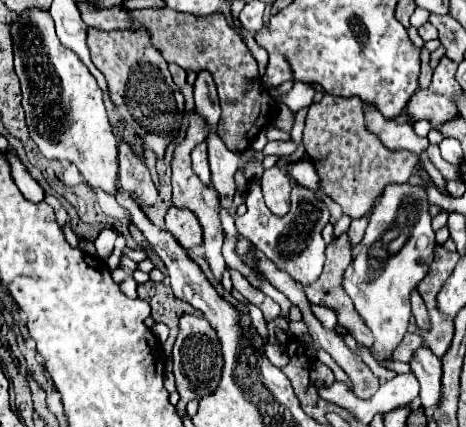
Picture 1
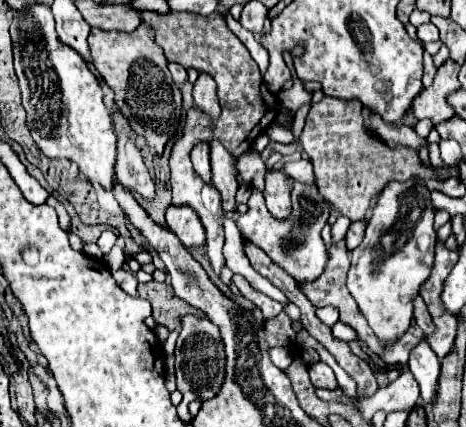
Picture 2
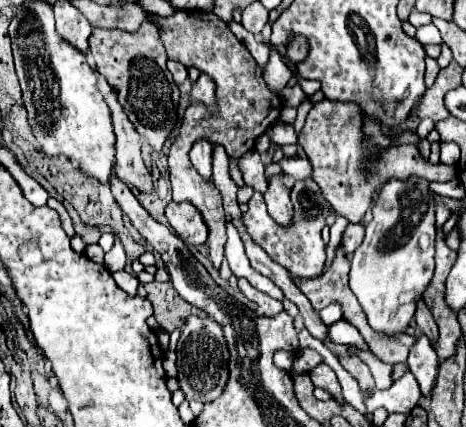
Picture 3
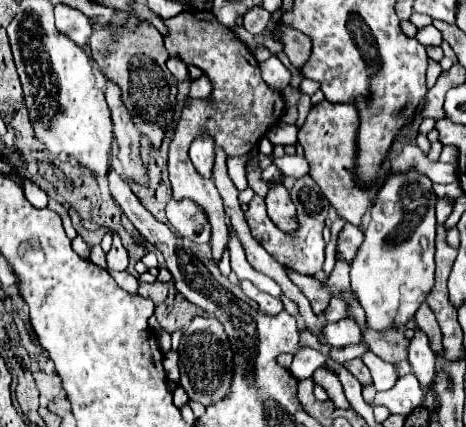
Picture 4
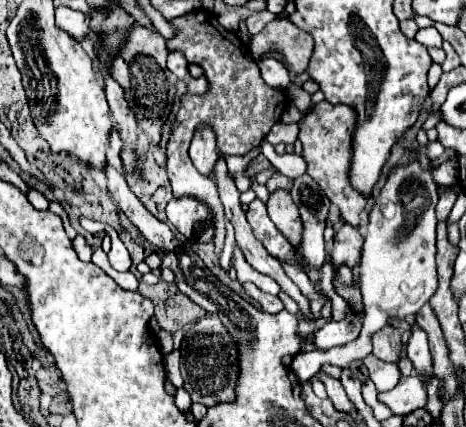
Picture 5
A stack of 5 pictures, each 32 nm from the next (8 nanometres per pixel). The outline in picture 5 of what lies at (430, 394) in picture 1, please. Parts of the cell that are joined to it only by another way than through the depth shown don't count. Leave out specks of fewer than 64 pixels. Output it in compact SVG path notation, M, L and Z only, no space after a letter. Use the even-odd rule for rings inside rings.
M410 326L410 340L408 340L408 358L412 360L416 372L426 382L428 376L432 376L432 356L428 350L428 338L426 332L418 326Z

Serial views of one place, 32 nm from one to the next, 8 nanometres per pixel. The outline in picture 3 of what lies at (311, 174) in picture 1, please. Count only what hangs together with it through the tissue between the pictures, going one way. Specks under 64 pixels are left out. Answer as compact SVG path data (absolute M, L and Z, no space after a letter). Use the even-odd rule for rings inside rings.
M284 156L282 160L278 160L278 164L282 166L282 172L284 174L288 174L288 176L292 176L296 180L304 180L312 172L312 166L308 164L308 160L306 158L300 158L300 156L292 156L292 158Z

